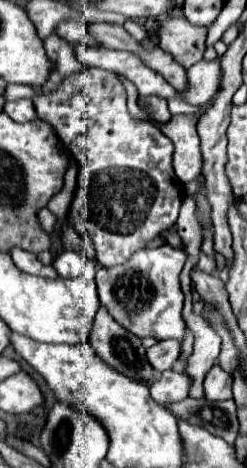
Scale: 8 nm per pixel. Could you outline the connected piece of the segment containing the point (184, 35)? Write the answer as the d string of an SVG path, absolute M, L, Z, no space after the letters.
M165 18L159 26L159 48L165 50L167 54L173 56L175 62L179 62L183 68L193 66L195 62L203 60L203 52L205 52L205 28L193 26L189 24L185 18Z

